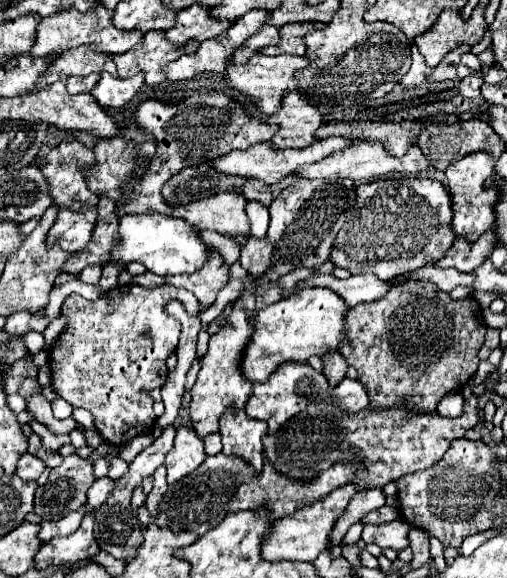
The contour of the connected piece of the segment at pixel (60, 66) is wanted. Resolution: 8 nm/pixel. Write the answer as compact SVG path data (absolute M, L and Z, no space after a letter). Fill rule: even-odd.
M75 48L61 56L57 56L57 62L51 62L45 70L45 74L39 78L39 84L35 90L41 90L43 86L49 86L57 82L59 78L67 76L89 76L91 72L109 72L111 76L117 76L115 64L111 56L97 54L91 48Z

